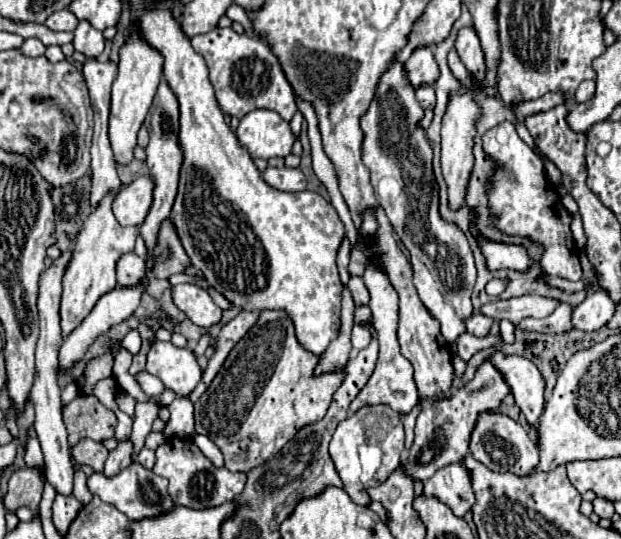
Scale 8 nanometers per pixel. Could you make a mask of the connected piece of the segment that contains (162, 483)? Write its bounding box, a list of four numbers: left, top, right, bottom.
[87,462,173,520]

